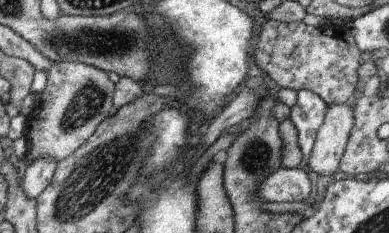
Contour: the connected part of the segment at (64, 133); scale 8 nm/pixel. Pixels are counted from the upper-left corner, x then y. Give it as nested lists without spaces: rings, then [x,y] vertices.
[[[54,62],[48,70],[46,85],[37,95],[27,116],[25,142],[28,149],[22,158],[27,164],[37,157],[51,157],[56,164],[79,148],[111,110],[114,84],[105,71],[83,63]]]

